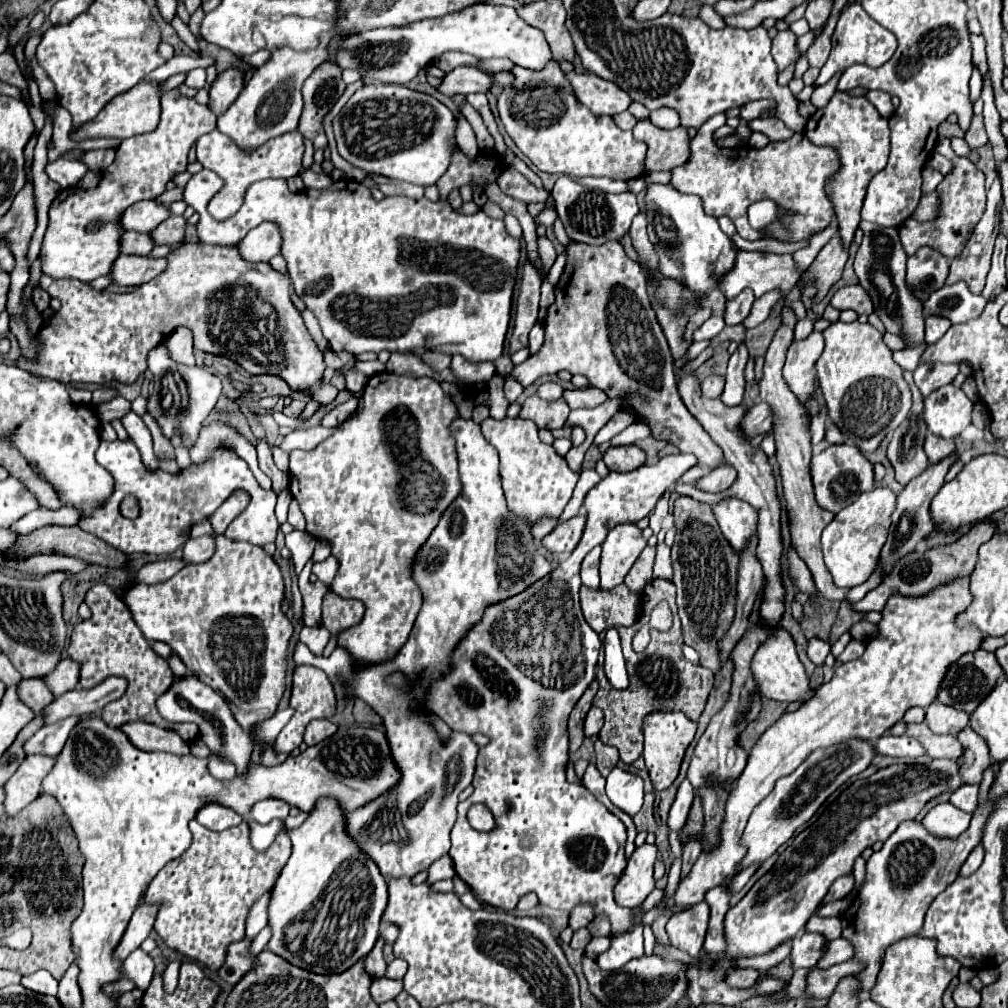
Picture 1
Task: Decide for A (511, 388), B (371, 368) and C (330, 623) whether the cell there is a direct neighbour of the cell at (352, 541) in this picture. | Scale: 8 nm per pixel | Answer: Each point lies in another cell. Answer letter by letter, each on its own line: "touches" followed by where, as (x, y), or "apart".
A: apart
B: touches (377, 373)
C: touches (354, 624)

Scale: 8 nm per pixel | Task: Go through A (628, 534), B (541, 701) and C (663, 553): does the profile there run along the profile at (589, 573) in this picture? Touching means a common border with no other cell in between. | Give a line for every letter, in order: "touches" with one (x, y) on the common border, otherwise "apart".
A: touches (598, 567)
B: touches (583, 560)
C: apart

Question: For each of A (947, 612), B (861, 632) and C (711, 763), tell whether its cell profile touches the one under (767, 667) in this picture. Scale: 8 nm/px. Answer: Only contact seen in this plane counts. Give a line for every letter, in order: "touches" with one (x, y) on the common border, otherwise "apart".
A: touches (811, 697)
B: apart
C: touches (752, 659)

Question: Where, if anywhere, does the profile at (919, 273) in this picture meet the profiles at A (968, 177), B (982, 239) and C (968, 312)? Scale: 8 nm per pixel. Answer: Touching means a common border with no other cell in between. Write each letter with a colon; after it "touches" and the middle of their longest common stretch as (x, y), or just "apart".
A: touches (931, 248)
B: touches (948, 272)
C: touches (937, 289)

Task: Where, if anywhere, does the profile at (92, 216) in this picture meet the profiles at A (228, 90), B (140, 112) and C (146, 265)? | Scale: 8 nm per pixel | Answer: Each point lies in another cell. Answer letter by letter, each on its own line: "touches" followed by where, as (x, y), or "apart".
A: touches (212, 110)
B: touches (155, 127)
C: touches (113, 264)

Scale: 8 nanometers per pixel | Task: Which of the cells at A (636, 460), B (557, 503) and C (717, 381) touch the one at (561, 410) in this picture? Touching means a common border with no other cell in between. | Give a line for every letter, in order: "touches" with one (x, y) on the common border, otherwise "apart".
A: apart
B: touches (529, 420)
C: apart

